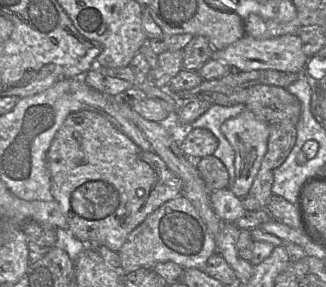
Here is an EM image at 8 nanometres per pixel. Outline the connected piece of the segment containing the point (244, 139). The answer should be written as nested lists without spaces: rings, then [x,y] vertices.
[[[245,110],[226,120],[221,131],[235,151],[235,180],[227,188],[243,198],[249,193],[267,152],[269,123]]]

